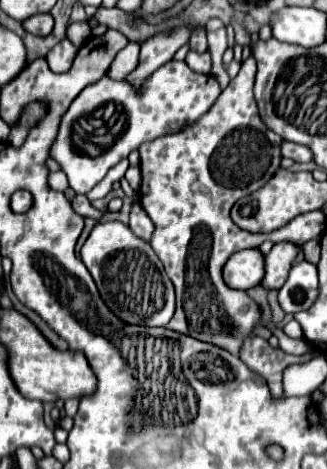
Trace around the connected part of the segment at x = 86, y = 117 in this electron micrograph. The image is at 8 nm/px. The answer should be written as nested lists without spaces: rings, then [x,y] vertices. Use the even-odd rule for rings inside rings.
[[[176,59],[144,79],[140,91],[128,81],[116,81],[104,75],[72,101],[60,123],[60,135],[52,145],[52,157],[62,165],[74,193],[86,195],[104,179],[110,167],[126,159],[142,143],[180,133],[184,127],[196,123],[196,119],[208,113],[220,93],[222,89],[216,77],[200,75],[186,61]]]

